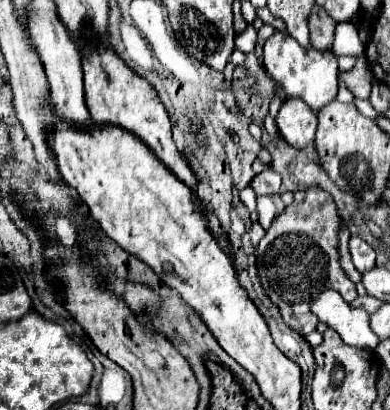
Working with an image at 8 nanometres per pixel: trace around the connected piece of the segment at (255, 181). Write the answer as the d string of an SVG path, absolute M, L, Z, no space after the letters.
M268 165L264 171L256 173L250 181L250 187L256 195L276 195L280 191L280 175Z

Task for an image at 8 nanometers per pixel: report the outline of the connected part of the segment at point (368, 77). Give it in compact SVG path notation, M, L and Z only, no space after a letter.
M360 57L356 61L356 67L352 69L352 75L350 73L340 73L340 79L346 81L348 89L354 95L368 99L370 89L372 89L372 71L370 71L370 65L368 65L366 57Z

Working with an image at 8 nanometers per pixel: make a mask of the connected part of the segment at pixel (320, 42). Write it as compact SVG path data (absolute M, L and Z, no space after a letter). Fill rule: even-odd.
M314 3L314 9L308 17L308 27L310 27L310 41L316 49L330 49L334 41L334 23L330 21L328 13Z

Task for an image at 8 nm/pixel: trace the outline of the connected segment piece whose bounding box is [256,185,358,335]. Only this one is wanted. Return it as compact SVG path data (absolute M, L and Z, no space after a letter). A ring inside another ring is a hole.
M312 185L306 189L302 201L292 201L282 215L278 215L272 227L266 231L256 247L258 277L266 295L280 307L280 313L294 331L308 335L316 331L318 319L310 313L310 301L326 287L336 289L348 303L354 301L356 287L340 267L338 253L340 217L334 199Z

